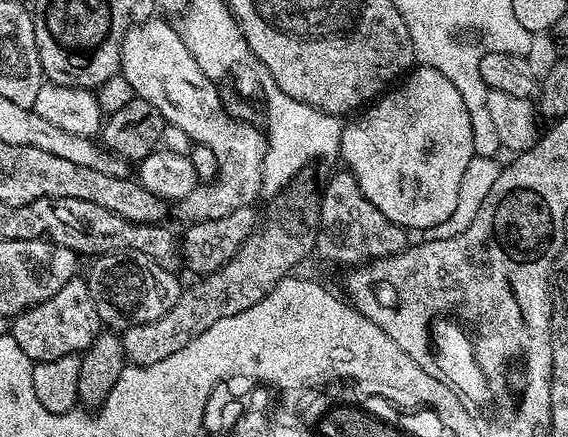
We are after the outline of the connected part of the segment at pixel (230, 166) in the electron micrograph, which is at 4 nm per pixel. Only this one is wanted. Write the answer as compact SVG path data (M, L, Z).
M150 18L141 24L135 24L127 30L127 34L121 43L121 67L120 75L131 86L134 97L151 102L155 110L164 118L166 125L173 125L183 130L189 136L193 144L205 144L211 150L215 150L215 162L219 162L219 170L212 182L202 183L193 188L187 198L176 201L175 216L185 220L186 225L198 224L204 220L223 218L231 214L231 210L248 208L254 203L256 196L262 195L261 178L263 171L261 161L267 147L266 133L261 133L256 123L245 123L228 117L221 105L218 85L199 70L195 58L191 58L191 50L185 44L185 38L176 27L172 28L163 20Z

